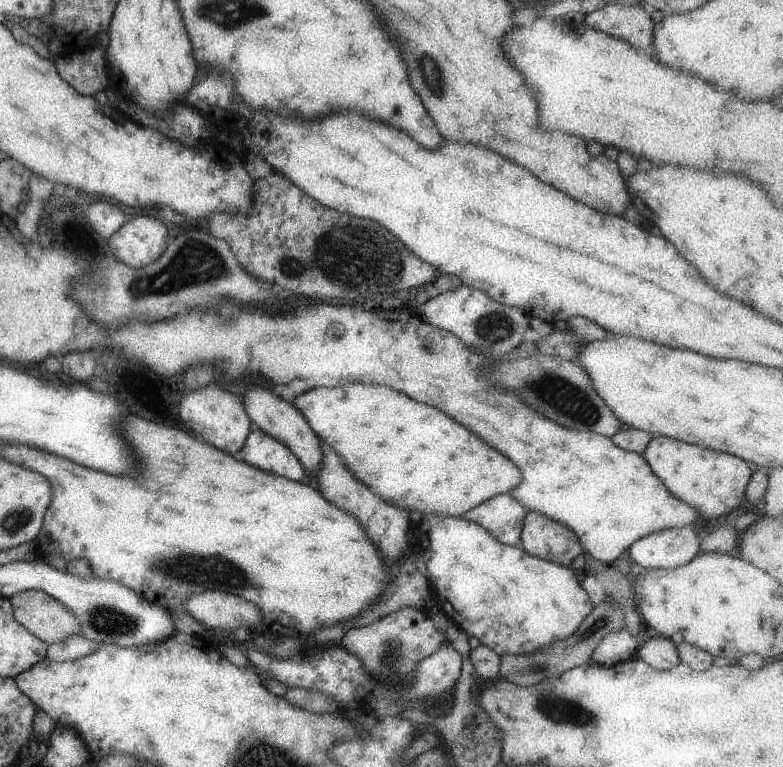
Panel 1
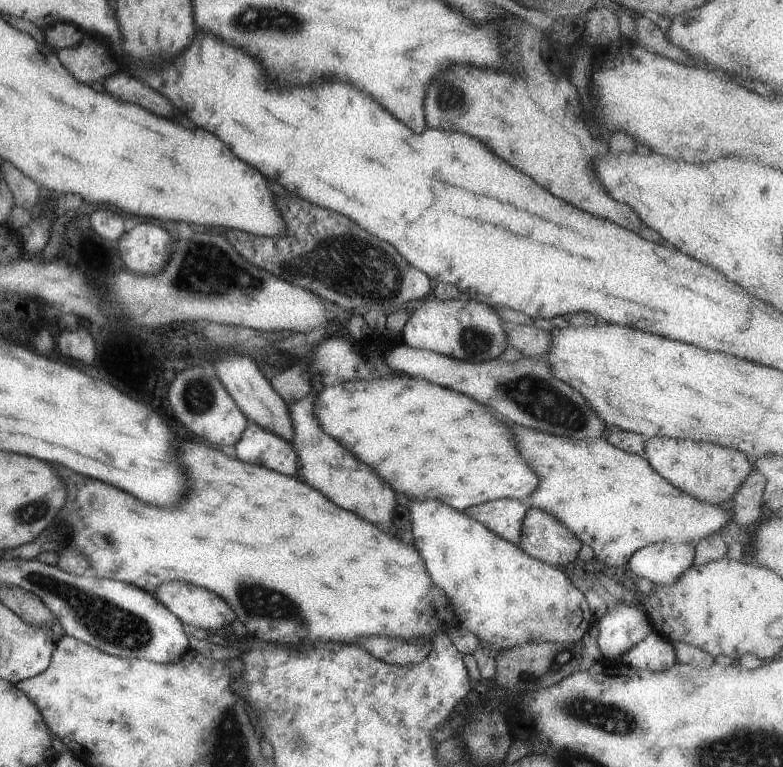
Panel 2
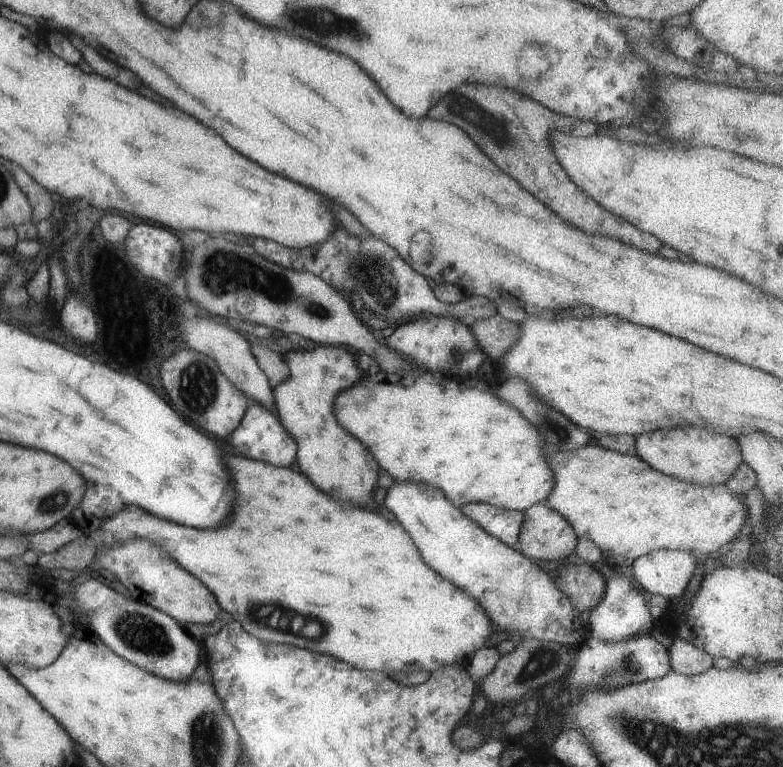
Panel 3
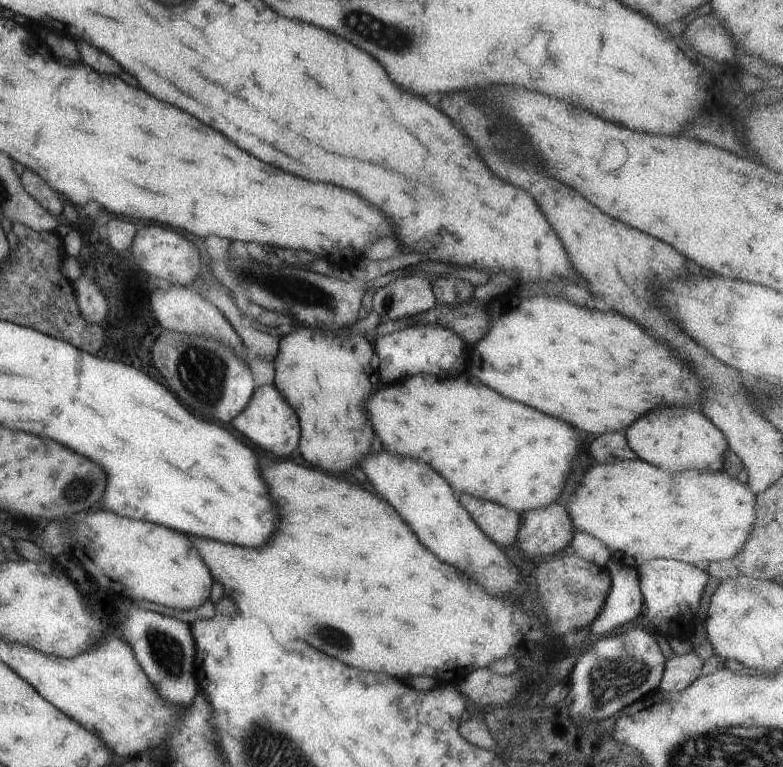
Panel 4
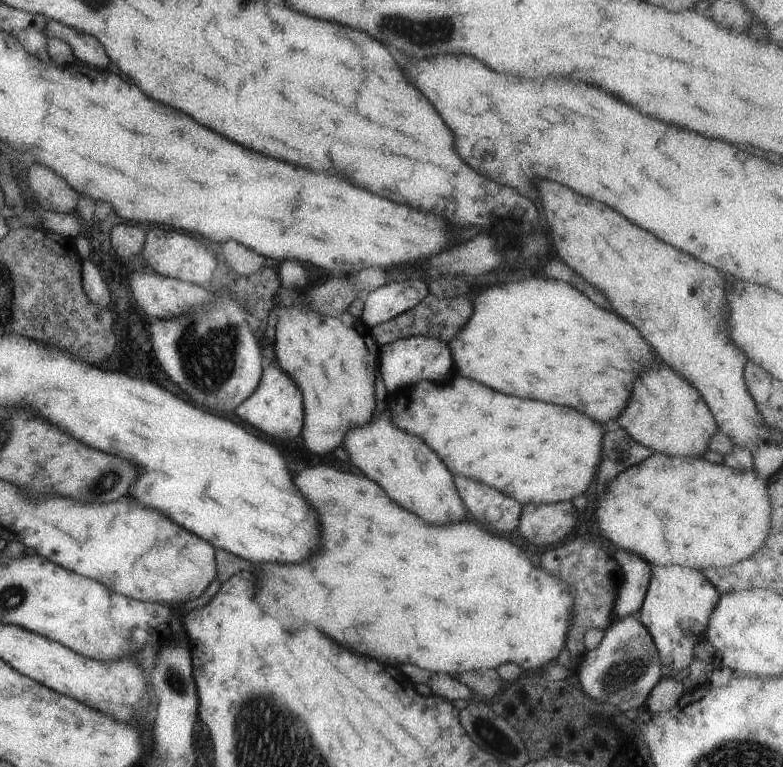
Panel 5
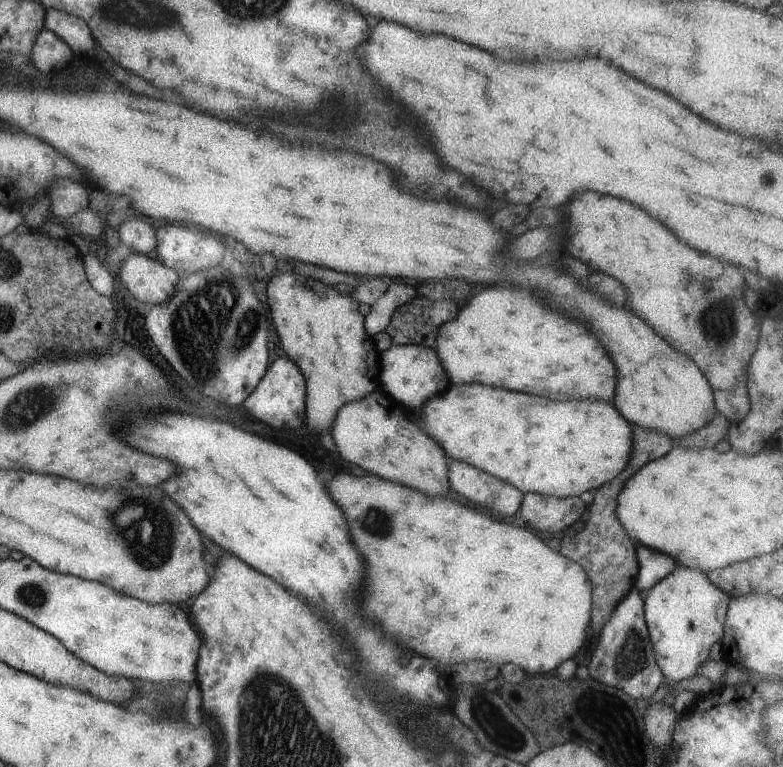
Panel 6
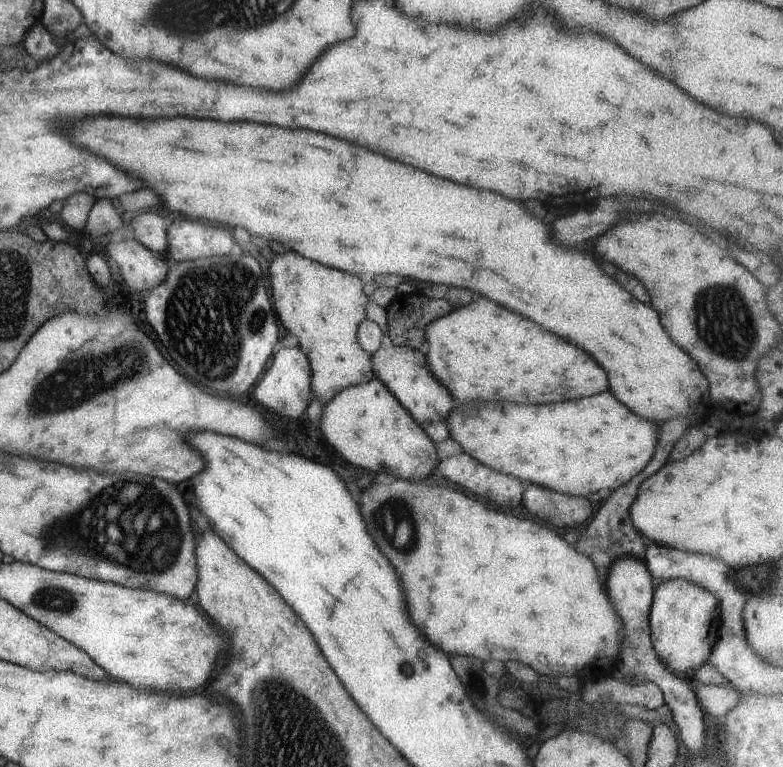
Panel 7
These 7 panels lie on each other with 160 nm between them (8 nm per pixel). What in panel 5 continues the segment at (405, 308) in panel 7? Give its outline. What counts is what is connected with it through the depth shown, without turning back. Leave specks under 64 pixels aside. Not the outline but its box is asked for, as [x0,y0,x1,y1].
[370,294,471,346]

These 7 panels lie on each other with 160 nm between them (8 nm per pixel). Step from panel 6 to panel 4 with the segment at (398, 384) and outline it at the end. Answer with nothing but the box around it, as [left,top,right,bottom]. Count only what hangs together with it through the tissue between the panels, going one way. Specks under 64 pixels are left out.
[373,325,466,384]

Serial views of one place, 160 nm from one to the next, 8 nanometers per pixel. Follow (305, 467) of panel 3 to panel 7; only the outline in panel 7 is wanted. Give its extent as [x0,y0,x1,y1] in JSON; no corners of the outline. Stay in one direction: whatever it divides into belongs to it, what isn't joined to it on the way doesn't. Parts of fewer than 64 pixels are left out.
[269,252,375,405]

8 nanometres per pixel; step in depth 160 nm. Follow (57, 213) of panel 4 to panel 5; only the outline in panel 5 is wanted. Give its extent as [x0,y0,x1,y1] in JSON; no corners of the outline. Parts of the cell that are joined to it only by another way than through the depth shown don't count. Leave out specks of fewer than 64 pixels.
[24,164,77,213]

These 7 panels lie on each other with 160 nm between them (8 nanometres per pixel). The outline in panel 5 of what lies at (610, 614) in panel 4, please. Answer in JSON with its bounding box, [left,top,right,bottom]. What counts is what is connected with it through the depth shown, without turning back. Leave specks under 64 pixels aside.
[611,549,652,620]

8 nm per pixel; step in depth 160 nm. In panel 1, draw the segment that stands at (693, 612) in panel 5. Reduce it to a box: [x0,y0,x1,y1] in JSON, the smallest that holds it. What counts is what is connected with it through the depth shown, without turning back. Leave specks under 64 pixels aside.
[625,524,700,569]

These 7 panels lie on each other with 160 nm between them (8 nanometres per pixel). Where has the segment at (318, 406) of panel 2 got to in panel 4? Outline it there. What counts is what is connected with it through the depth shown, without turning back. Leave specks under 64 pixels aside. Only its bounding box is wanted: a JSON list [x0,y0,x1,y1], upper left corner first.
[365,374,578,514]

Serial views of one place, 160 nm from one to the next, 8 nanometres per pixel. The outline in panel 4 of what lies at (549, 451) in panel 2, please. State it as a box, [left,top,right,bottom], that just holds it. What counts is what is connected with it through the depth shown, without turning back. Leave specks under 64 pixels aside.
[563,459,756,567]

